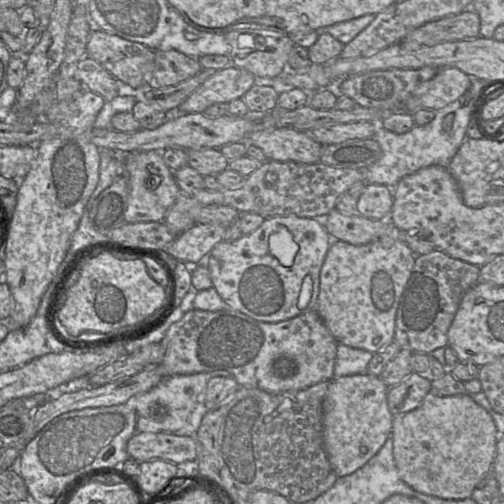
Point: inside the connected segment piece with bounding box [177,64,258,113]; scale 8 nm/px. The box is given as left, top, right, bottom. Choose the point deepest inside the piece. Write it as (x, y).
(230, 83)

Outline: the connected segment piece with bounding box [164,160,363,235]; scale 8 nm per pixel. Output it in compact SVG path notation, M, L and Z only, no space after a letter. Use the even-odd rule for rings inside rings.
M268 160L246 177L237 189L225 191L202 189L189 194L180 191L164 222L172 232L180 235L195 225L191 217L193 207L212 204L230 206L239 213L258 214L264 219L288 215L321 218L335 209L339 198L359 181L363 181L363 176L358 169L338 168L322 163L302 164Z

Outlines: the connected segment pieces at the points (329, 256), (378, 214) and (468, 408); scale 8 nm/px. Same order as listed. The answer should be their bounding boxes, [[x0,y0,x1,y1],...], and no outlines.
[[316,240,415,354],[357,184,393,220],[393,391,499,499]]

